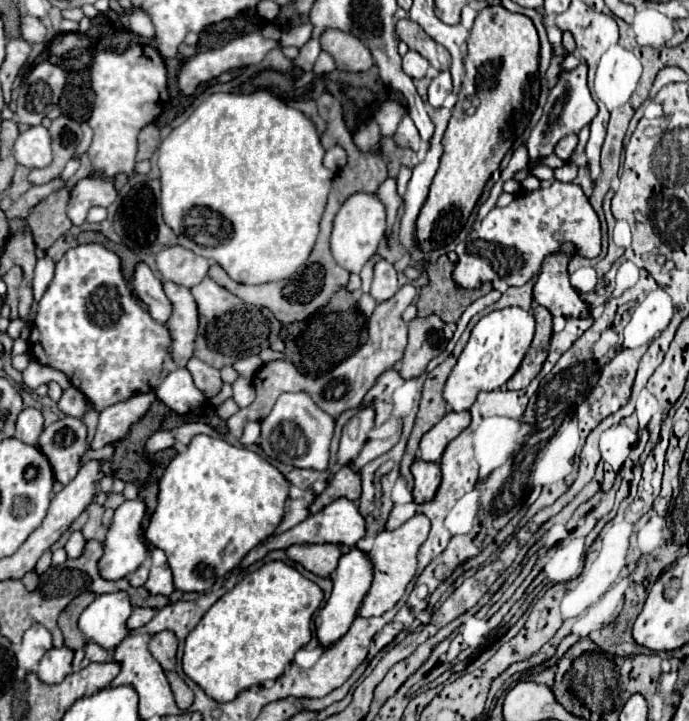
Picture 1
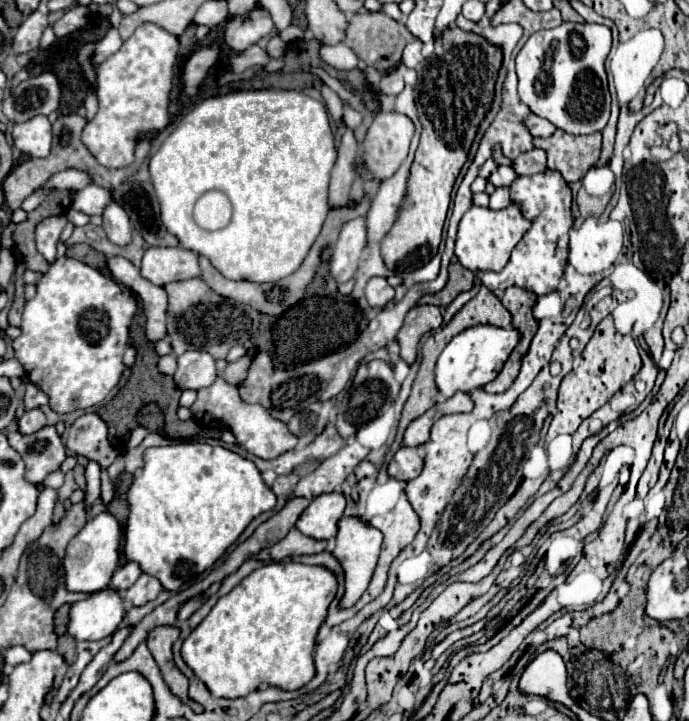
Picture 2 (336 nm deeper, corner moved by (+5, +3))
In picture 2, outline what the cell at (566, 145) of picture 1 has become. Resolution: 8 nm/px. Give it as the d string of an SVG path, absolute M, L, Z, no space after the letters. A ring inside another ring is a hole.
M534 113L528 117L526 123L528 123L528 129L530 129L530 133L534 137L550 137L556 131L556 127L548 119L542 119L542 117L534 115Z

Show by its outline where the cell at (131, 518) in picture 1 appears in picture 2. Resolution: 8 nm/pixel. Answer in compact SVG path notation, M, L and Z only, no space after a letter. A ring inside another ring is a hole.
M102 511L96 519L86 523L86 527L66 547L64 571L66 571L66 589L68 591L94 593L94 591L102 591L110 585L110 579L120 561L120 535L122 535L122 527L120 527L118 519L108 511Z

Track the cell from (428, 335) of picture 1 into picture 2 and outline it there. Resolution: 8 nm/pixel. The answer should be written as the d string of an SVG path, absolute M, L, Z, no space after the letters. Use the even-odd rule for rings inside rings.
M418 305L408 311L402 329L398 331L398 343L400 343L400 357L412 365L416 361L418 343L420 337L428 331L434 331L442 325L440 309L434 305Z

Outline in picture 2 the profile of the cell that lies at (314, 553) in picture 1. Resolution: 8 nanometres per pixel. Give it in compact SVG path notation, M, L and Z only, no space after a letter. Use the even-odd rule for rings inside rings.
M292 529L280 543L276 543L270 549L270 555L274 561L282 561L284 557L292 557L292 555L322 553L326 549L326 545L328 545L328 541L318 541L308 535L302 535L298 529Z

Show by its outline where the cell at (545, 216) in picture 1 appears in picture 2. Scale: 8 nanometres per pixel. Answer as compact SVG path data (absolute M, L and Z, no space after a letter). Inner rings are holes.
M510 203L504 209L490 209L490 207L478 207L474 205L468 209L458 225L458 237L456 237L456 257L464 267L470 271L502 271L504 263L508 263L510 251L516 247L516 243L522 239L524 231L532 227L532 221L526 219L516 207L516 203Z

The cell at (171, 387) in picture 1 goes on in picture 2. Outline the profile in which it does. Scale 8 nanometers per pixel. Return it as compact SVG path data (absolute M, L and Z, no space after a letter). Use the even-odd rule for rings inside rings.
M186 351L178 357L178 369L174 373L174 383L180 391L202 389L214 383L218 377L214 357L206 351Z

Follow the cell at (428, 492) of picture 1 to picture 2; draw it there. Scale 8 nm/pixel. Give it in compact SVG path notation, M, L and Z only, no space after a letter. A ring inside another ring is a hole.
M400 447L388 465L388 473L390 473L390 477L406 483L406 481L416 479L416 475L420 475L422 467L424 467L422 449Z

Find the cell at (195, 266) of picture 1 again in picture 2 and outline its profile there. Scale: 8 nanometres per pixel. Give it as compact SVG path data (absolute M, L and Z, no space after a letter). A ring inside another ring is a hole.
M150 247L142 257L142 275L154 285L200 277L198 255L182 247Z

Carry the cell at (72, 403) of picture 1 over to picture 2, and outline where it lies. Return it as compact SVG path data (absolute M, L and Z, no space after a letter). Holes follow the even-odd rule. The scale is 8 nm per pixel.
M28 383L26 395L24 395L24 407L34 409L34 407L42 407L42 405L48 405L48 395L44 395L44 391L40 391L34 383Z

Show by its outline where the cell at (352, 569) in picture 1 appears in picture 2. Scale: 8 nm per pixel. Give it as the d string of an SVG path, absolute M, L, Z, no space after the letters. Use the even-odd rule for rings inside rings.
M342 517L338 521L338 535L336 535L336 547L332 555L338 559L338 563L344 569L344 595L340 599L340 607L348 609L356 605L360 595L368 589L368 583L372 579L372 571L376 569L378 555L382 547L382 535L368 523L362 523L358 517Z

